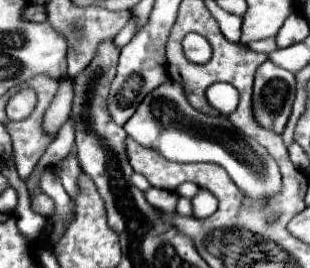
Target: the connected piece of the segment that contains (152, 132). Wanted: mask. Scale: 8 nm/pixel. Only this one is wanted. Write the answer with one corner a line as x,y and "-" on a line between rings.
173,80
161,84
141,102
125,124
125,130
135,142
161,152
169,162
213,162
223,166
231,180
249,198
271,196
281,188
281,174
269,152
253,138
247,142
243,134
227,120
227,116
207,116
195,110
189,104
181,84

